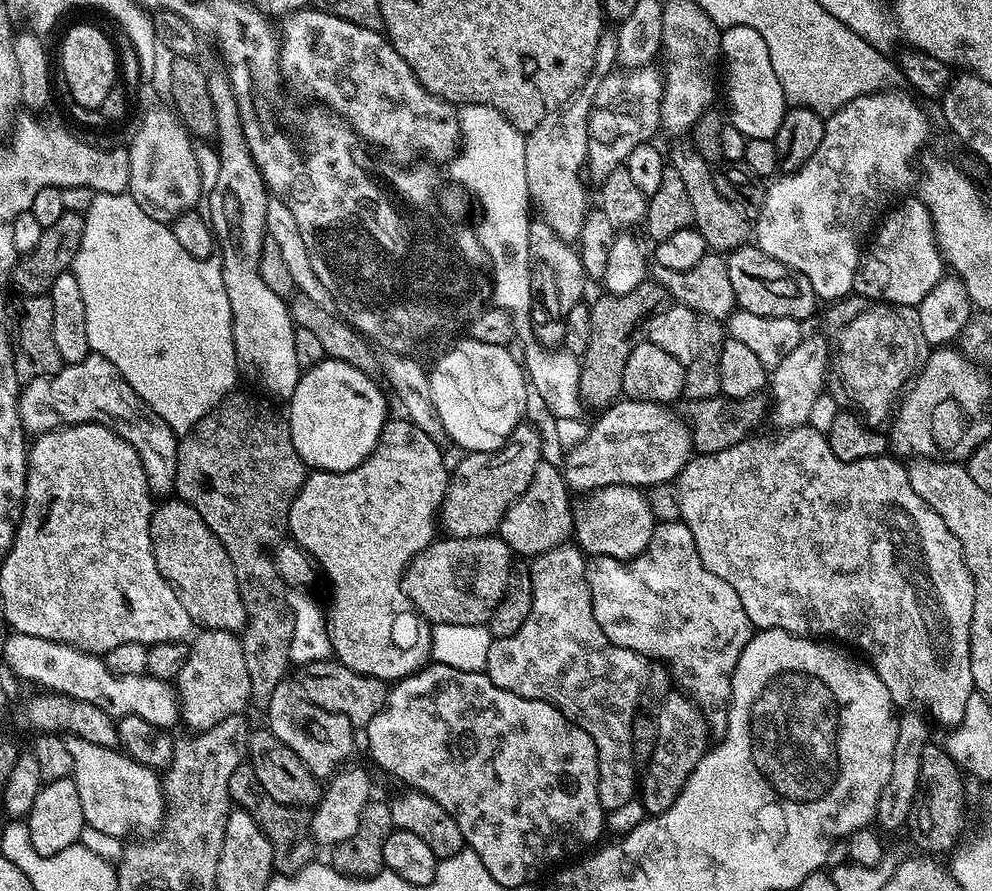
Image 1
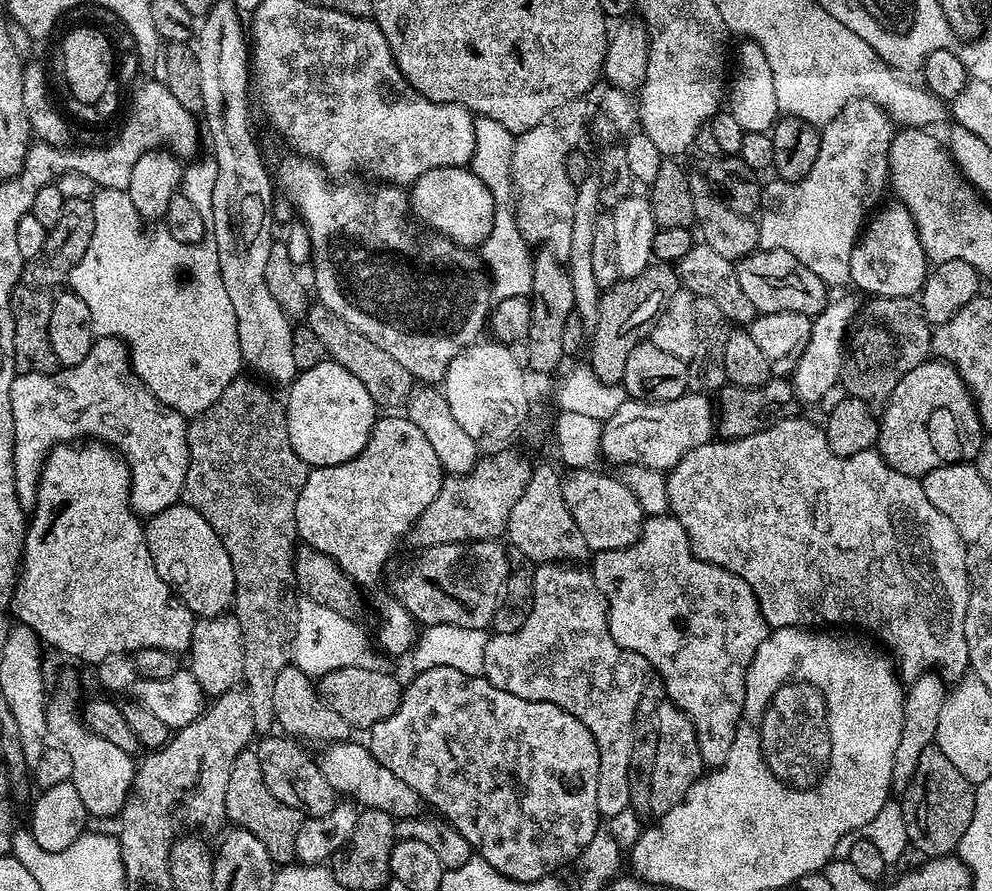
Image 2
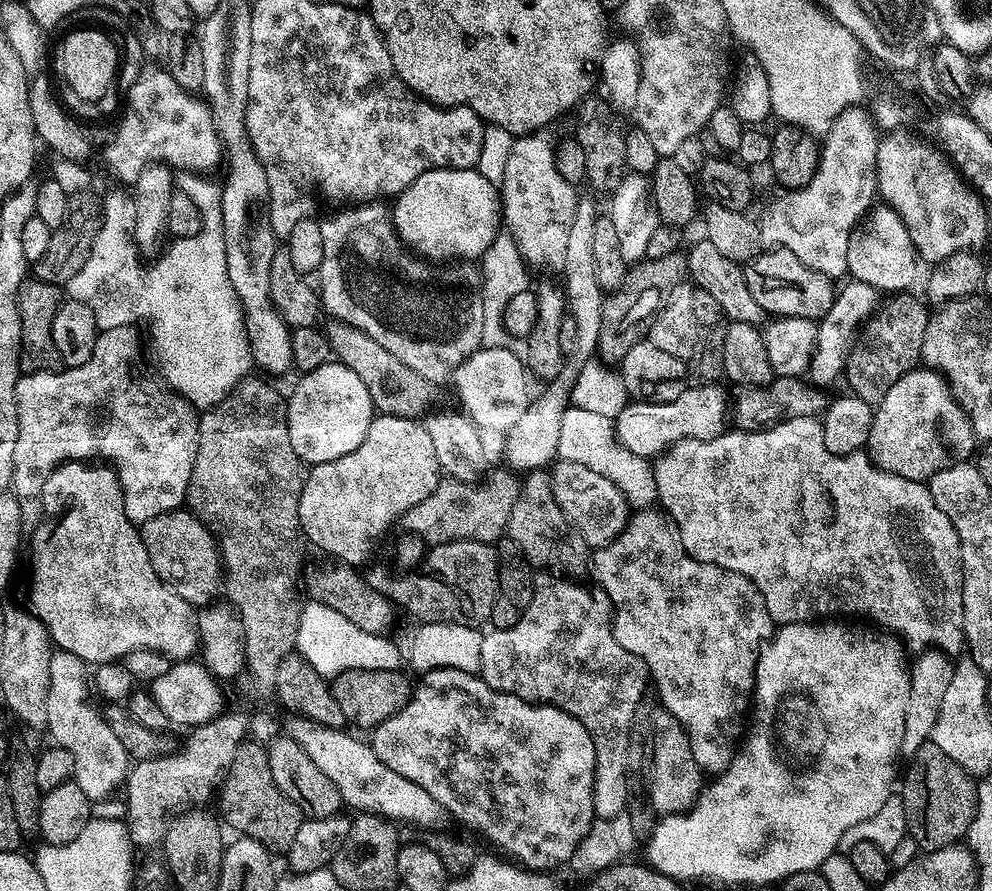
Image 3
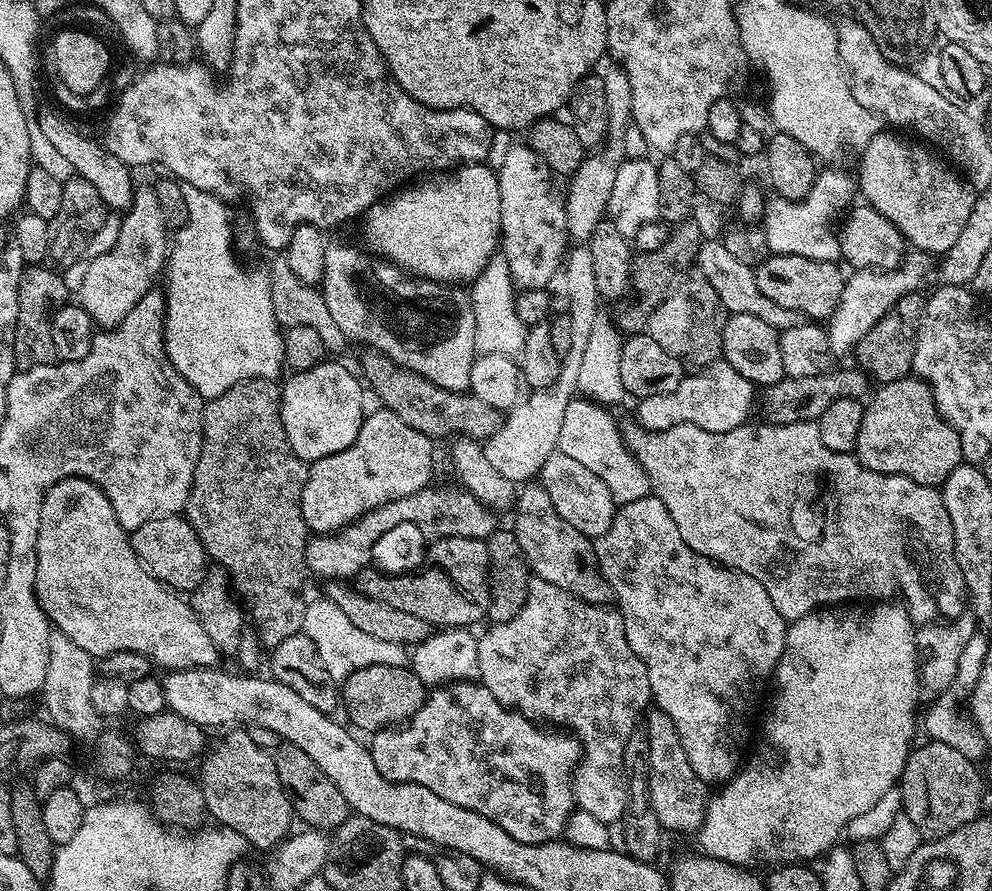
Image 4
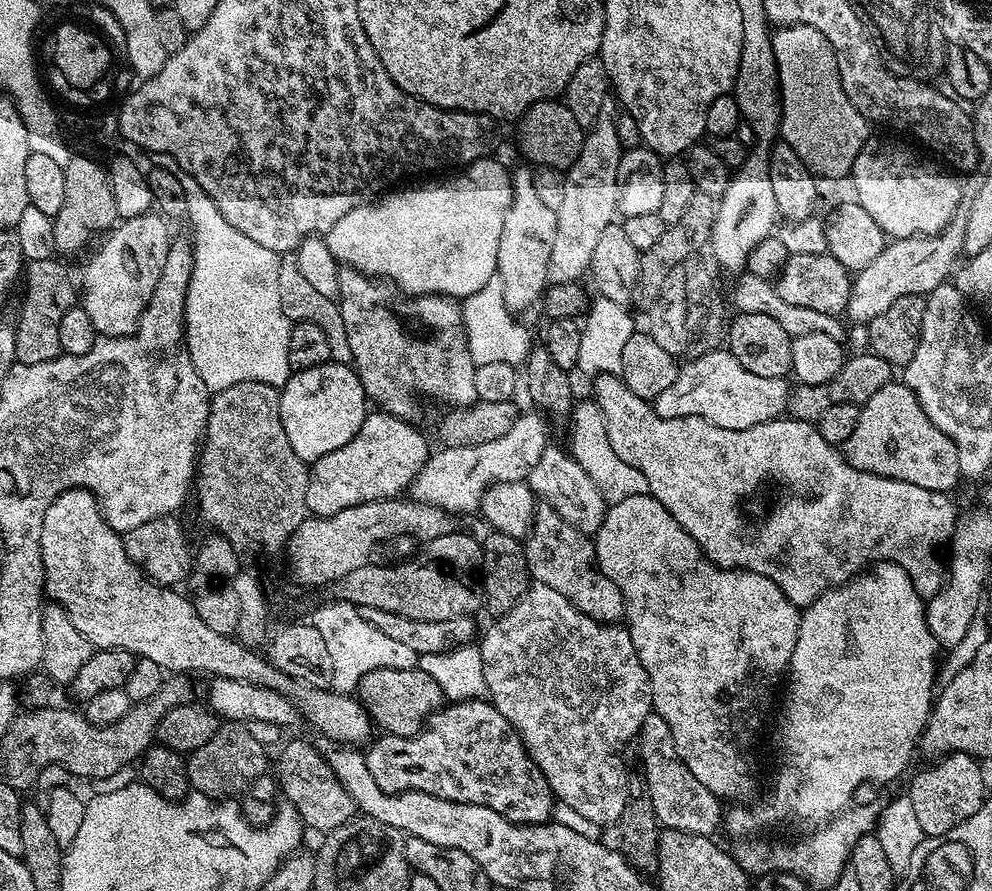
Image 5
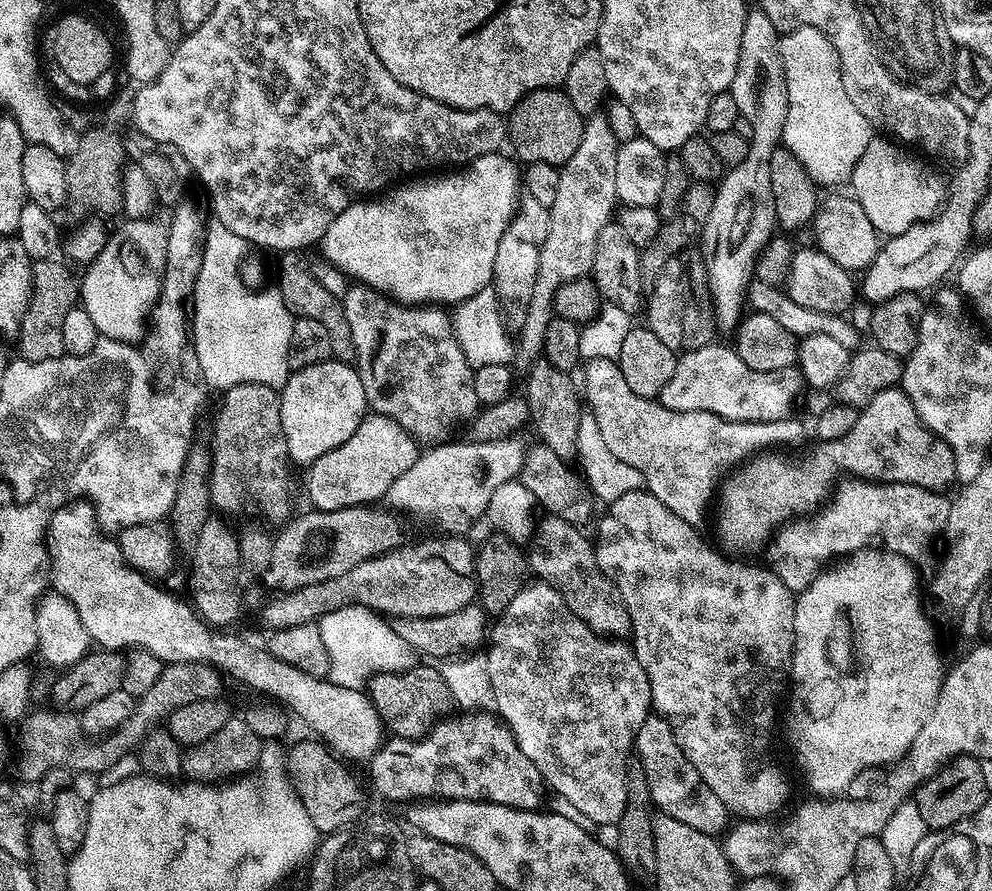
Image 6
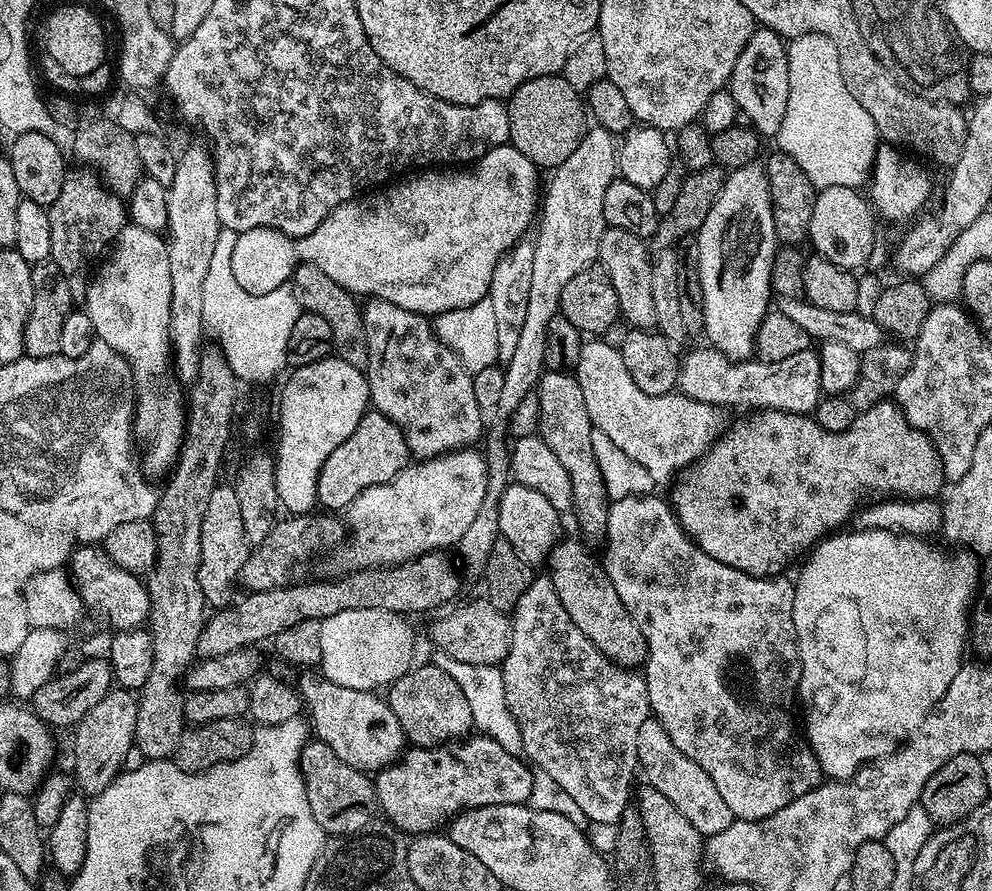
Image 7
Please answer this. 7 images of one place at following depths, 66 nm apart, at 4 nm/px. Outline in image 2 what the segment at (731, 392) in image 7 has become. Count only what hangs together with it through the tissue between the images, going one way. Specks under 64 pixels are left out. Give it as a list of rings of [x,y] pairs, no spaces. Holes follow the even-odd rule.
[[[688,392],[665,404],[628,398],[617,413],[603,421],[600,448],[620,466],[640,464],[653,470],[668,470],[691,448],[709,443],[714,436],[714,404],[707,395]]]

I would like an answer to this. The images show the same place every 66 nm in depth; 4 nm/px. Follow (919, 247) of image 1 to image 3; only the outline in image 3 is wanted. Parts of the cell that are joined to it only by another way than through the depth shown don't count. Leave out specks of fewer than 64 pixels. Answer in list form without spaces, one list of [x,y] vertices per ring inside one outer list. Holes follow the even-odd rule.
[[[873,203],[861,216],[849,236],[846,250],[847,275],[858,282],[866,282],[877,290],[885,288],[888,294],[899,294],[911,289],[916,280],[918,257],[914,242],[902,222],[902,218],[889,204]]]

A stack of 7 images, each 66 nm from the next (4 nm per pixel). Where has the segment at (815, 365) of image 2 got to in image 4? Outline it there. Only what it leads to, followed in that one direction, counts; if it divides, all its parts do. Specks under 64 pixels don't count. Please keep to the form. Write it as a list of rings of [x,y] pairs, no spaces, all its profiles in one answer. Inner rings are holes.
[[[912,250],[901,259],[899,265],[891,270],[873,270],[862,268],[853,271],[844,281],[842,298],[834,310],[834,314],[826,321],[826,331],[828,333],[828,347],[831,355],[844,356],[855,349],[856,343],[867,334],[893,306],[911,292],[919,293],[920,287],[928,280],[928,275],[934,272],[934,260],[927,252]]]

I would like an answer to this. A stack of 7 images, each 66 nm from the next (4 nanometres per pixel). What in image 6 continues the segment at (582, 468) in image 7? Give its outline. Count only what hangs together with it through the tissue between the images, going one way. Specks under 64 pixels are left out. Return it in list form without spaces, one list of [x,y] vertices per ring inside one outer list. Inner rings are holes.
[[[541,358],[527,369],[528,385],[522,389],[528,401],[528,415],[531,423],[536,424],[539,443],[544,444],[558,458],[572,462],[577,459],[578,428],[582,415],[582,396],[578,391],[578,384],[571,379],[569,373],[555,369],[545,358]]]

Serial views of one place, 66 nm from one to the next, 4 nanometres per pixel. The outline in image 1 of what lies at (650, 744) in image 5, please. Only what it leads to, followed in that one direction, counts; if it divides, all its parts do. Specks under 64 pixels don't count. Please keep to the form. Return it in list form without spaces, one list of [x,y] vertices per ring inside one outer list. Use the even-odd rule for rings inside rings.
[[[679,690],[672,693],[660,704],[660,713],[656,716],[656,745],[652,748],[652,757],[648,760],[648,769],[643,769],[642,783],[638,788],[638,799],[648,816],[660,816],[674,804],[680,793],[680,784],[684,776],[696,763],[696,755],[703,747],[704,730],[696,711],[685,703],[687,696]]]

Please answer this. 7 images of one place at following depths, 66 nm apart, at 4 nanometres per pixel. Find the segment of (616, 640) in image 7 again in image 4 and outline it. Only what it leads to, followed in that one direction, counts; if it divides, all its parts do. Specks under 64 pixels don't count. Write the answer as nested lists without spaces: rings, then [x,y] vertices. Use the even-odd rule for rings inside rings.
[[[528,482],[516,493],[514,513],[516,517],[510,523],[510,531],[518,538],[522,554],[528,563],[528,571],[537,580],[545,580],[554,586],[562,586],[570,594],[582,598],[591,604],[611,605],[614,593],[610,582],[600,573],[595,543],[583,536],[566,518],[554,510],[550,494],[538,482]]]

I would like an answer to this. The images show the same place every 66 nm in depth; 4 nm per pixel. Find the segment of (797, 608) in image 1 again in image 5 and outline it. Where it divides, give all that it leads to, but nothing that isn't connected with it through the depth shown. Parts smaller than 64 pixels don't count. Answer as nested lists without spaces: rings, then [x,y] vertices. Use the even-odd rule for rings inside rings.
[[[601,374],[597,375],[591,382],[593,382],[593,393],[591,392],[591,395],[602,412],[602,418],[606,424],[606,438],[610,438],[610,446],[614,446],[614,454],[618,454],[618,458],[622,458],[622,462],[630,462],[630,466],[642,470],[651,496],[658,502],[662,502],[662,506],[666,506],[666,510],[670,510],[670,514],[674,514],[678,526],[682,526],[682,530],[686,530],[686,534],[690,534],[690,538],[694,538],[694,542],[698,542],[700,551],[713,564],[719,565],[720,568],[747,568],[749,572],[766,574],[766,578],[770,578],[782,589],[789,602],[797,606],[807,606],[825,588],[839,586],[853,579],[854,571],[852,572],[852,568],[858,567],[860,560],[868,560],[867,562],[891,562],[902,566],[902,570],[906,570],[906,574],[910,578],[914,590],[921,598],[934,597],[944,587],[946,583],[946,564],[942,556],[940,560],[940,547],[943,544],[945,547],[951,541],[952,531],[956,529],[956,521],[958,519],[958,508],[952,505],[951,499],[953,497],[949,493],[922,490],[922,486],[914,486],[910,482],[902,482],[894,478],[882,478],[878,474],[870,474],[869,472],[859,472],[853,464],[845,461],[843,455],[833,445],[827,444],[824,441],[822,434],[818,434],[815,423],[807,420],[781,418],[779,420],[771,420],[765,424],[755,424],[746,430],[728,430],[722,426],[714,426],[706,418],[698,418],[697,416],[662,418],[656,413],[655,407],[649,401],[638,398],[638,394],[634,394],[625,386],[619,375]],[[760,468],[773,468],[800,497],[797,500],[782,501],[769,514],[768,521],[751,536],[746,529],[740,528],[744,524],[743,518],[740,517],[740,499],[743,496],[750,495],[759,486]]]

